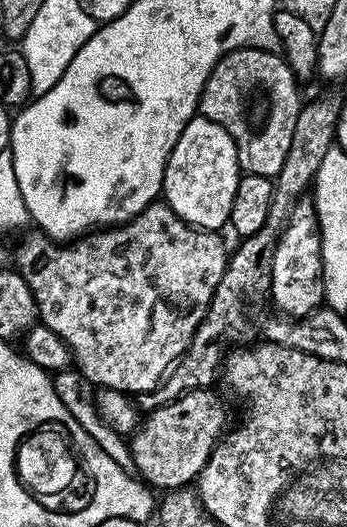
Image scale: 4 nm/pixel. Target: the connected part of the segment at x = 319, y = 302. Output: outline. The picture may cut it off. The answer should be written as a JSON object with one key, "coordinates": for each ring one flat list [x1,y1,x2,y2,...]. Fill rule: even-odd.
{"coordinates":[[314,200,298,201,293,207,293,215,289,215,289,223,277,243,277,251,273,251,269,297,275,300,276,307,280,309,278,312,287,319,308,317,324,304,321,235]]}

